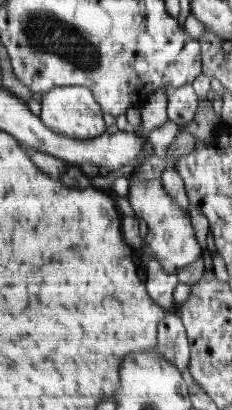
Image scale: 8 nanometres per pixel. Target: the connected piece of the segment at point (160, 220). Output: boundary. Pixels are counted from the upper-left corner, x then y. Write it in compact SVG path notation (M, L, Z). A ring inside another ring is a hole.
M134 177L129 180L128 201L138 218L146 222L148 232L145 237L146 248L142 248L149 259L157 258L157 262L168 274L176 275L186 264L192 264L200 258L200 246L194 236L194 228L190 224L189 211L180 210L180 206L168 196L161 179L145 181Z

